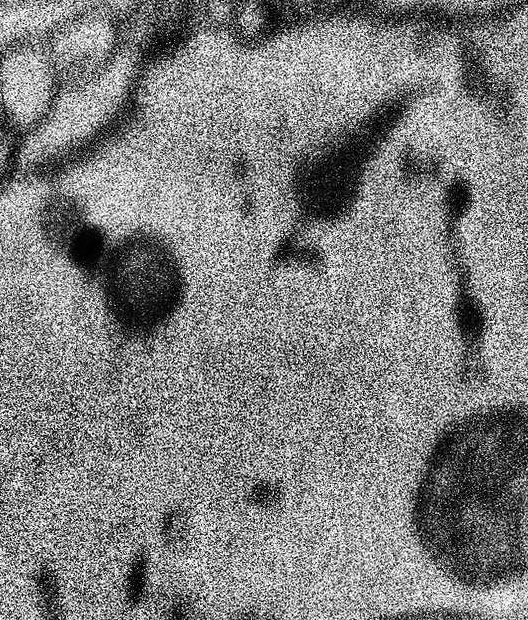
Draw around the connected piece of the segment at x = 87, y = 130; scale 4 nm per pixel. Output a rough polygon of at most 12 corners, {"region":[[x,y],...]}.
{"region":[[116,52],[63,85],[16,142],[26,168],[50,168],[117,123],[140,62]]}

